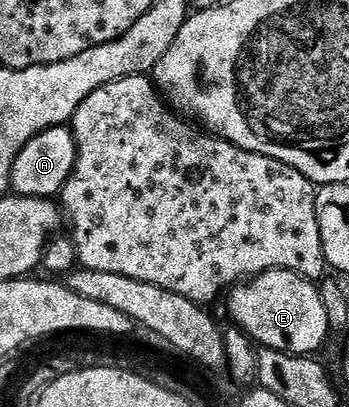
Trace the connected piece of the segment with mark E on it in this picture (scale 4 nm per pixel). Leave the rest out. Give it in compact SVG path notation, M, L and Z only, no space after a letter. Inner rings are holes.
M271 269L235 286L227 297L231 324L251 337L257 346L283 353L316 355L330 337L319 288L307 277L285 269Z

